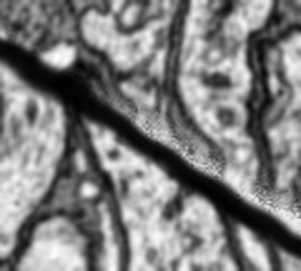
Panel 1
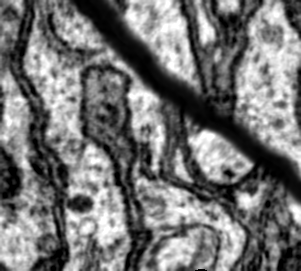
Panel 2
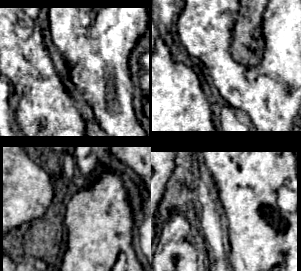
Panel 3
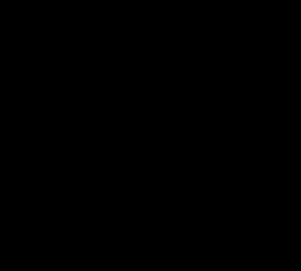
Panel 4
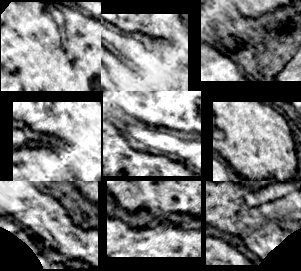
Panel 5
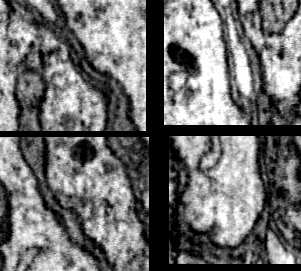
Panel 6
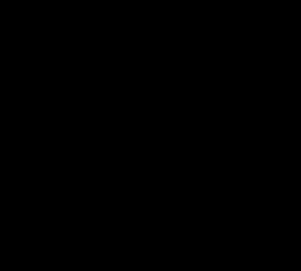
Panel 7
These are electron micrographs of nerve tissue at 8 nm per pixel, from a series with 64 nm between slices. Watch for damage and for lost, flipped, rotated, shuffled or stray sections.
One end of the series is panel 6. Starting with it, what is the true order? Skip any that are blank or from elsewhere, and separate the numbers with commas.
6, 5, 3, 1, 2

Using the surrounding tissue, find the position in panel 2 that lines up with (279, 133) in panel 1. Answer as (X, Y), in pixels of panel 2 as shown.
(20, 166)

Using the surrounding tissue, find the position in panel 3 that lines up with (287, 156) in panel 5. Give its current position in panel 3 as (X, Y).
(95, 179)

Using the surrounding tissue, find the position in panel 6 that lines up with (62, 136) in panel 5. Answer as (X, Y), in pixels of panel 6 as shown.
(89, 49)

